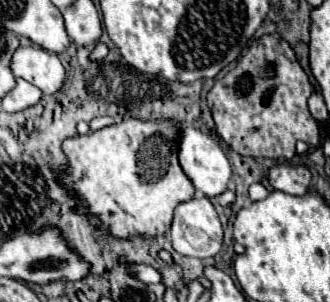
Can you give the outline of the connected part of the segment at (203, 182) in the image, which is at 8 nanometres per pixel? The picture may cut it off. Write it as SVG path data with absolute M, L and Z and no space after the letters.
M193 125L179 127L179 141L177 143L179 143L181 169L191 179L195 189L205 193L207 197L221 195L229 187L229 179L231 179L231 165L229 165L225 151L221 149L221 145L211 135L203 133L201 129L197 129Z

